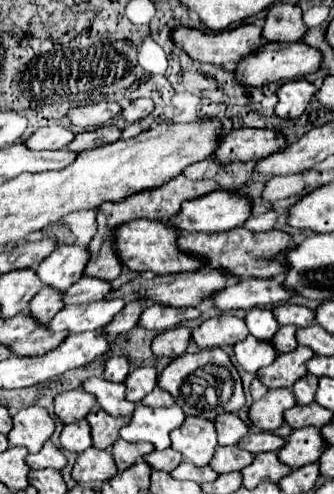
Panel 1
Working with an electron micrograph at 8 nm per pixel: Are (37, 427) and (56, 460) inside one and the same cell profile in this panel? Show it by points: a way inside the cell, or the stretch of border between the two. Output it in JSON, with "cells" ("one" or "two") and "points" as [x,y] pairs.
{"cells":"two","points":[[29,454],[37,453],[38,451],[40,451],[40,449],[42,449],[44,443],[50,440]]}

